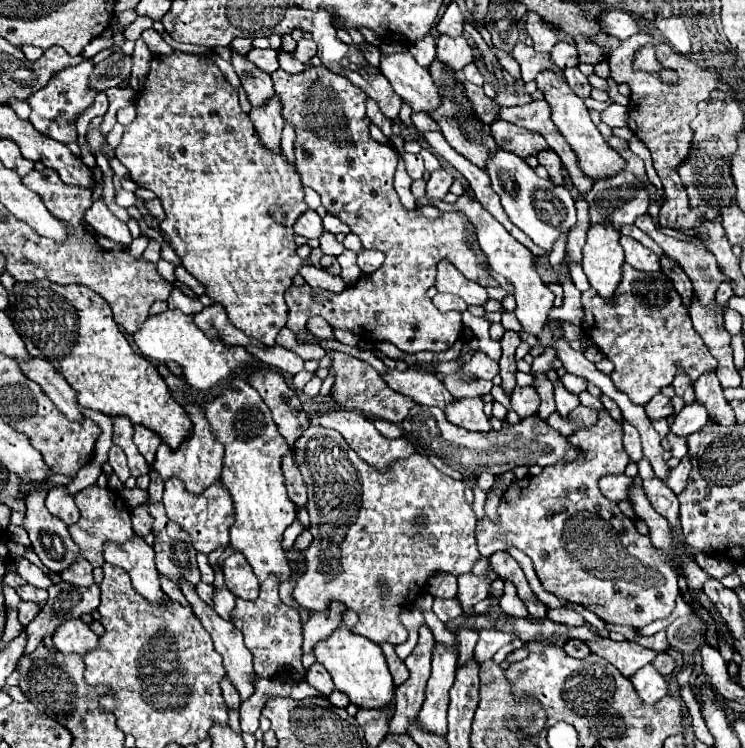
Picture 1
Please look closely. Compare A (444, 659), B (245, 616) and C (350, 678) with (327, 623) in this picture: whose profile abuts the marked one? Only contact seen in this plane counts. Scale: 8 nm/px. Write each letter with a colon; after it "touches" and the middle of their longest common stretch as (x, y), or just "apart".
A: apart
B: touches (302, 639)
C: touches (331, 632)

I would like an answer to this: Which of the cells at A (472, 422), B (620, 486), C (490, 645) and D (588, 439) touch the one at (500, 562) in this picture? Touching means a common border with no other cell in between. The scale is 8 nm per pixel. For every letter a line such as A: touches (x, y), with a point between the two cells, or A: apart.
A: apart
B: apart
C: apart
D: touches (497, 552)

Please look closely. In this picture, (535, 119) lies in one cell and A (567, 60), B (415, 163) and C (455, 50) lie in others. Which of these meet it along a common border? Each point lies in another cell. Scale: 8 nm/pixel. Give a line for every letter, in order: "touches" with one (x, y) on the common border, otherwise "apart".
A: apart
B: apart
C: apart

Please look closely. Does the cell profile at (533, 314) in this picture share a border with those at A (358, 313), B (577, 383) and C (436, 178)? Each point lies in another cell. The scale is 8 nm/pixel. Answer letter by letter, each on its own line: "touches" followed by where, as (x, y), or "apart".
A: touches (466, 214)
B: apart
C: touches (432, 198)

